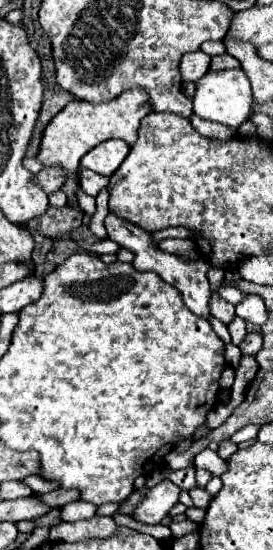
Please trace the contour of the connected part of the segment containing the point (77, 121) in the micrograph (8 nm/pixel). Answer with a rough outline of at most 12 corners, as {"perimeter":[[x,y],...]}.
{"perimeter":[[149,94],[73,100],[45,128],[37,160],[63,166],[77,204],[79,160],[93,146],[137,140]]}

